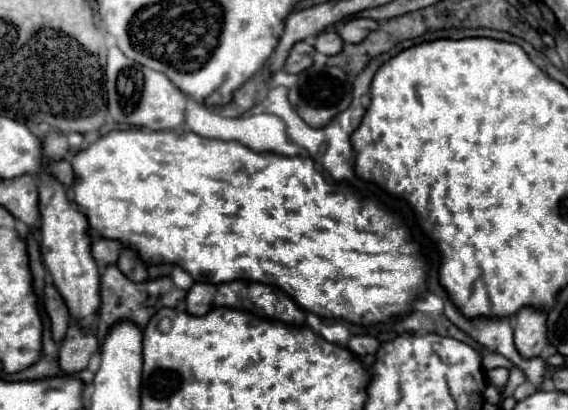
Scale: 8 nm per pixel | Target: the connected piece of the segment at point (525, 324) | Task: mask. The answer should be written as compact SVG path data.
M522 307L516 313L514 343L522 357L536 357L548 345L546 339L546 311L536 307Z

